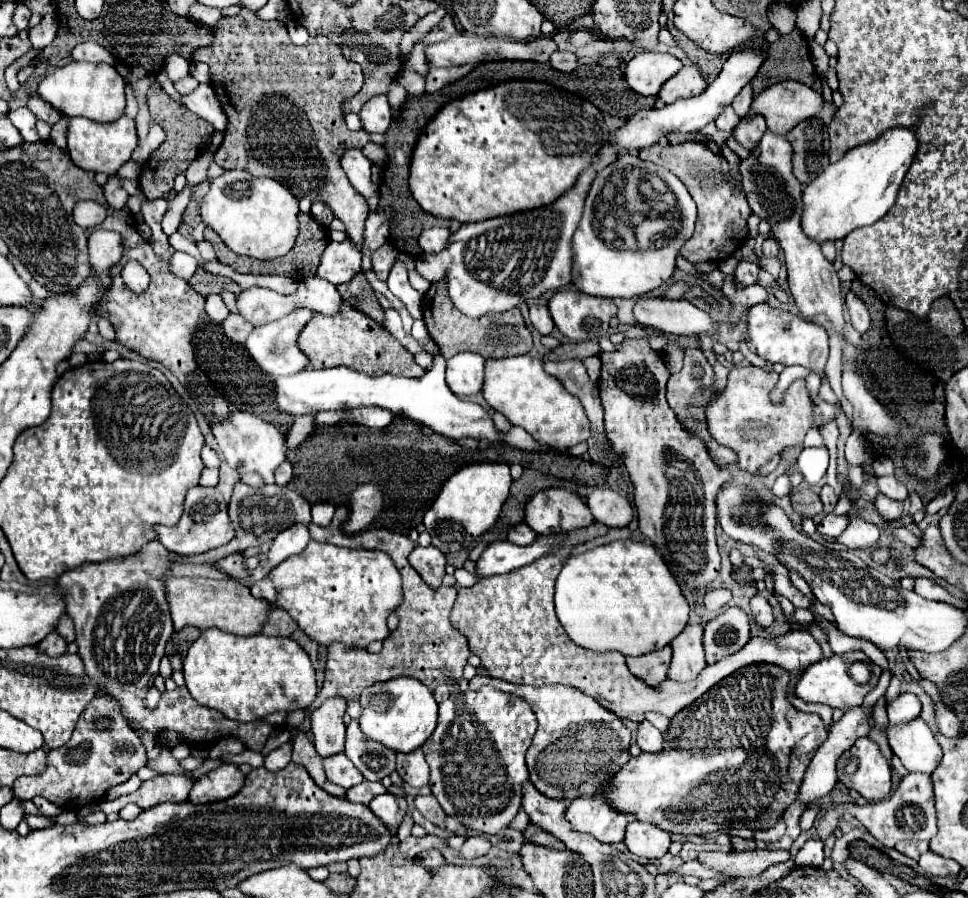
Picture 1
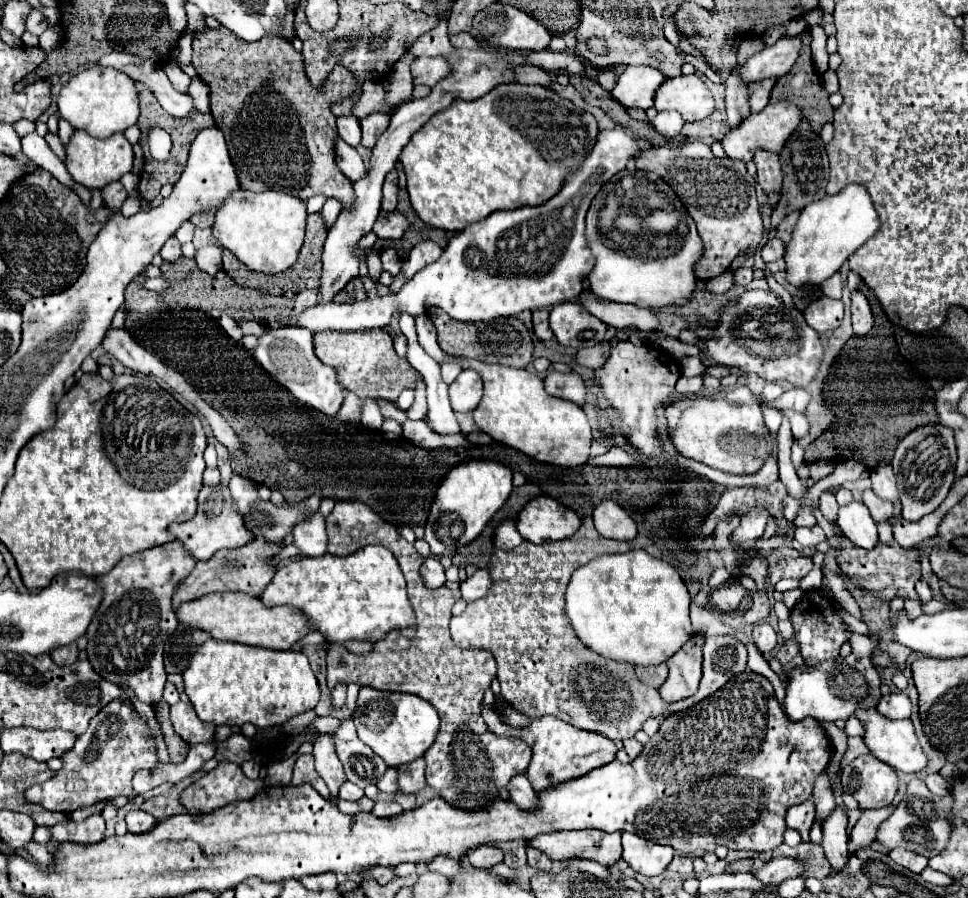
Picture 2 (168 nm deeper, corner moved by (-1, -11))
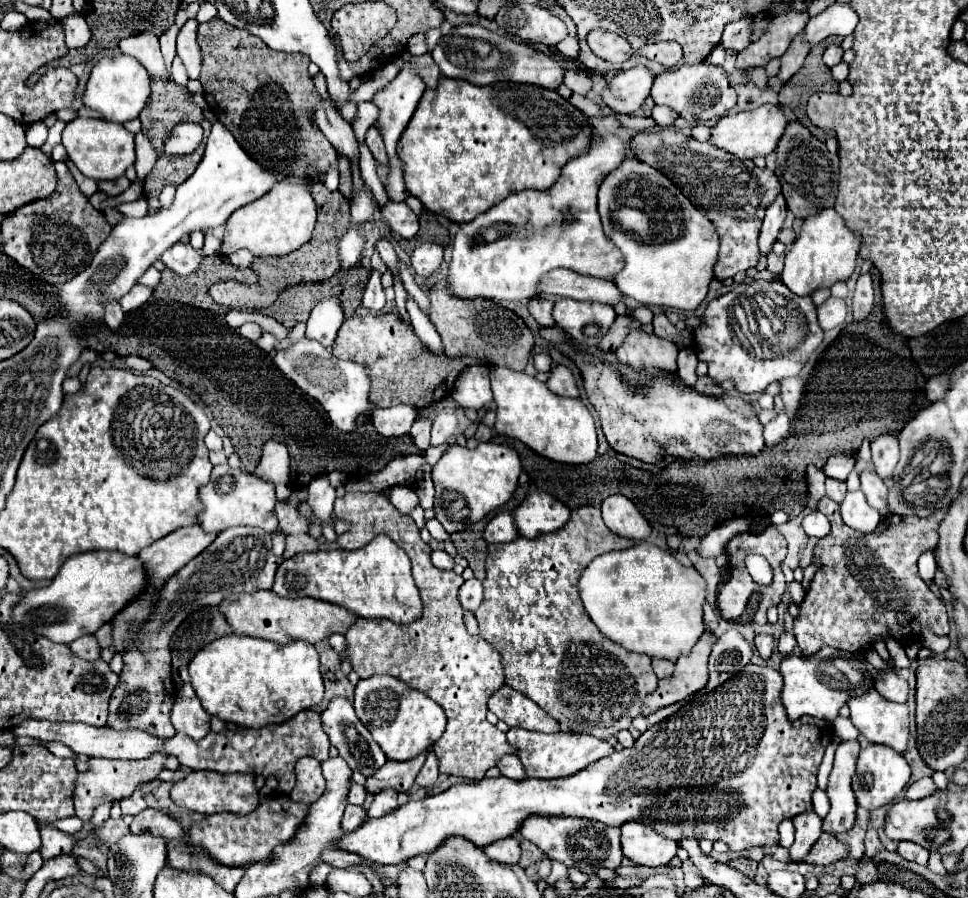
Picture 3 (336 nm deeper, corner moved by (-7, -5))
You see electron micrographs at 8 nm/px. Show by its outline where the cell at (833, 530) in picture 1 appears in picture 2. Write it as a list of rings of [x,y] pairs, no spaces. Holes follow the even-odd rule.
[[[817,524],[813,528],[797,528],[795,530],[795,540],[803,546],[815,546],[817,542],[825,540],[825,532]]]

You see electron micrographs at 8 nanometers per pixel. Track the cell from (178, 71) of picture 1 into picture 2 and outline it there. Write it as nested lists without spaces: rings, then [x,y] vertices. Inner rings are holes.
[[[189,28],[179,38],[179,58],[177,58],[179,66],[191,60],[191,38],[193,38],[193,32]]]

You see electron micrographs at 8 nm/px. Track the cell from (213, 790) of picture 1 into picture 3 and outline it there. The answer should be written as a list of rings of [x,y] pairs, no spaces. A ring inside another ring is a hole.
[[[191,772],[183,780],[175,782],[171,788],[171,798],[177,806],[201,812],[201,814],[215,814],[215,812],[237,812],[237,814],[247,814],[259,804],[259,790],[255,786],[255,776],[253,774],[219,774],[219,772]]]

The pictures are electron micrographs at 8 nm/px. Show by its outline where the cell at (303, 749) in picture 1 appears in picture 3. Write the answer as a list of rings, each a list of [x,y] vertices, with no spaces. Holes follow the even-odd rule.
[[[305,756],[295,764],[297,784],[291,790],[295,802],[315,802],[325,792],[325,778],[321,774],[321,764],[313,756]]]

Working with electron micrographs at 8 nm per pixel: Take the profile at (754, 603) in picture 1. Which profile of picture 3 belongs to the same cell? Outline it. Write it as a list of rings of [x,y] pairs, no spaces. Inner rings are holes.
[[[757,634],[755,636],[755,648],[761,654],[761,658],[765,658],[765,660],[771,658],[771,654],[775,650],[775,644],[777,642],[775,642],[775,636],[773,634]]]

